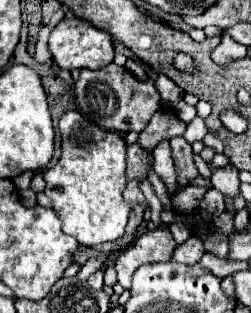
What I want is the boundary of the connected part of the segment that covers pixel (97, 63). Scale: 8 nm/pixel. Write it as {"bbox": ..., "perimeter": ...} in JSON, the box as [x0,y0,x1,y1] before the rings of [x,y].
{"bbox":[50,16,114,70],"perimeter":[[[68,16],[64,18],[50,34],[50,54],[52,60],[64,68],[64,70],[74,70],[74,68],[90,68],[98,70],[104,68],[114,60],[114,40],[108,32],[94,28],[90,22],[78,18],[78,16]]]}

